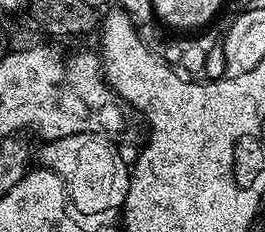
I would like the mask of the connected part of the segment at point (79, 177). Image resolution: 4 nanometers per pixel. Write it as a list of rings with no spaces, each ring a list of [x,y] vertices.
[[[100,132],[67,135],[66,138],[42,143],[38,165],[59,174],[65,186],[66,199],[76,215],[97,216],[122,209],[130,189],[131,170],[121,151]]]

